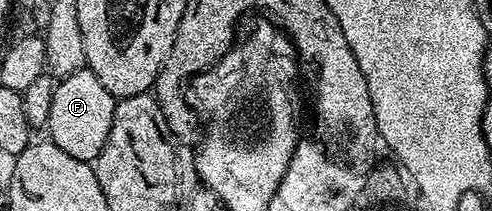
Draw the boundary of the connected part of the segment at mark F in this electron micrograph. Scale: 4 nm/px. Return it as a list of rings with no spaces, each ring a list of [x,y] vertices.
[[[88,68],[60,79],[55,85],[51,100],[47,123],[48,141],[63,148],[67,156],[75,156],[75,160],[93,164],[107,144],[117,103],[118,99],[114,98],[111,92],[107,92],[103,84],[99,84],[99,80]]]

